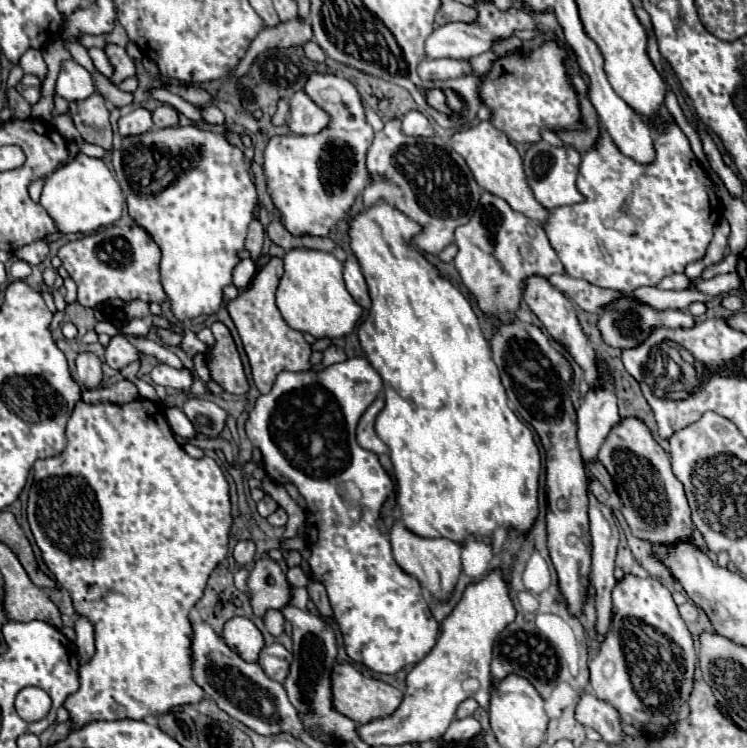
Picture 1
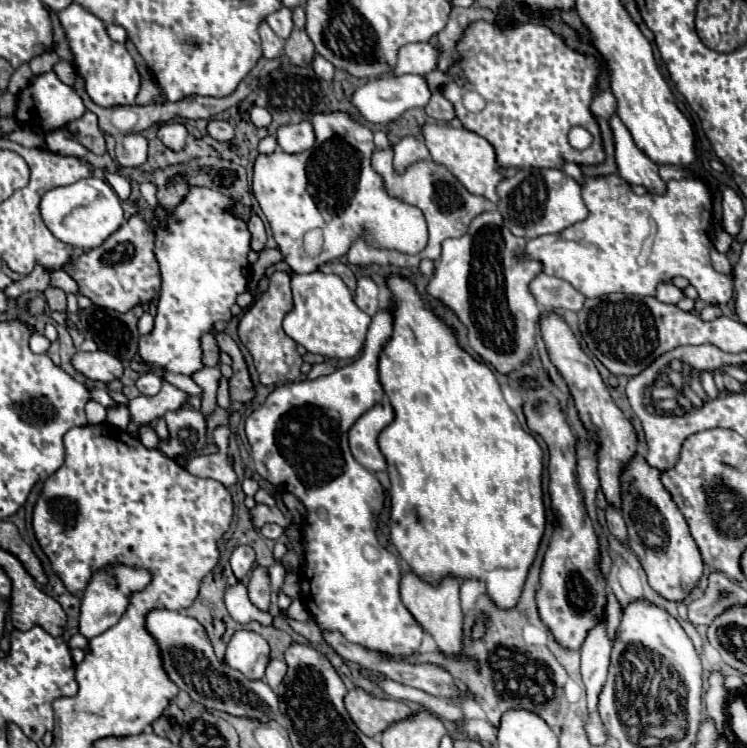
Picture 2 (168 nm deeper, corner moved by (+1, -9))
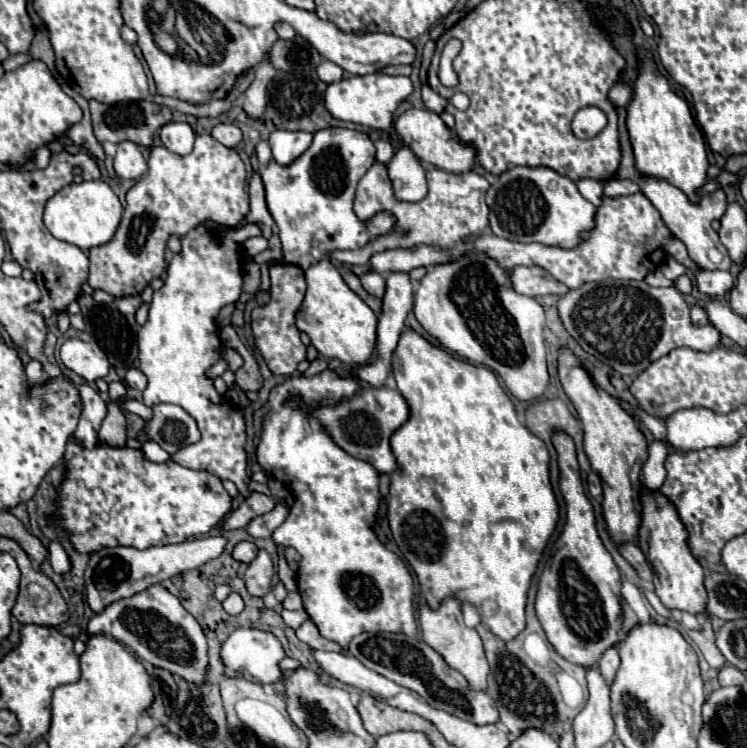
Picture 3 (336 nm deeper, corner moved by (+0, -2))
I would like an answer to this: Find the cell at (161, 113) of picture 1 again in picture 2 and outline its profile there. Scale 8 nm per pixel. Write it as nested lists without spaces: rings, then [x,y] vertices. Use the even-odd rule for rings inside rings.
[[[164,123],[158,127],[158,139],[172,151],[180,151],[186,143],[188,131],[180,123]]]

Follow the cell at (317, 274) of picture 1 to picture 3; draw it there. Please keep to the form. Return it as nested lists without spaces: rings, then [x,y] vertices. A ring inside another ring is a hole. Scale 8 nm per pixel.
[[[319,260],[305,270],[307,294],[297,312],[297,328],[307,332],[311,344],[325,358],[337,358],[345,364],[365,364],[377,346],[377,316],[375,312],[345,284],[331,260]]]

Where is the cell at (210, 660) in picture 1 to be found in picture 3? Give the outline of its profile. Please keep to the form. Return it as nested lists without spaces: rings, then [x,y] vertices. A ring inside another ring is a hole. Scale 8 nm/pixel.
[[[153,584],[143,592],[111,602],[103,612],[95,614],[89,620],[87,632],[109,634],[143,662],[179,674],[189,682],[205,682],[205,670],[207,670],[205,634],[197,624],[197,620],[181,606],[179,598],[173,596],[161,584]]]

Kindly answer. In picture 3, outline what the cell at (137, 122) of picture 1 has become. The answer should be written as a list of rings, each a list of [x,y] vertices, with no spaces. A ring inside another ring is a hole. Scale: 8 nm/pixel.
[[[121,142],[117,146],[113,168],[121,180],[141,180],[147,172],[147,162],[133,142]]]

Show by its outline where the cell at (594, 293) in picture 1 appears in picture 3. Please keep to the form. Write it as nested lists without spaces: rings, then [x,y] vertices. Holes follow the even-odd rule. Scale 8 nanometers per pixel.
[[[515,266],[513,270],[509,270],[509,280],[513,282],[513,290],[517,294],[523,296],[539,296],[539,294],[557,294],[563,296],[569,288],[561,286],[561,282],[557,282],[555,278],[549,278],[549,274],[545,274],[545,270],[541,270],[539,266]]]

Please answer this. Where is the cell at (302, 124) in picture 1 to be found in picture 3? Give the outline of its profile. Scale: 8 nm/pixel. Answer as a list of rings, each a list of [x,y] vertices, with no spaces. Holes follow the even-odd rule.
[[[275,130],[269,136],[269,146],[273,152],[273,160],[279,166],[289,166],[297,160],[311,144],[311,134],[305,132],[289,132],[289,130]]]

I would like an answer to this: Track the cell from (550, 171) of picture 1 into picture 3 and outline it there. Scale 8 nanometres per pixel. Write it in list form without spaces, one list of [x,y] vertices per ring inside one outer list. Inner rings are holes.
[[[517,168],[501,174],[487,190],[491,232],[513,242],[539,242],[557,248],[575,248],[583,242],[581,234],[595,228],[597,208],[585,200],[577,186],[555,170]]]

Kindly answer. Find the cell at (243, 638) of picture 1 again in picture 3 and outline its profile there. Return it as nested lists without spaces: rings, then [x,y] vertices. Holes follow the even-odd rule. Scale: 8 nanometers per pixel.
[[[237,628],[221,646],[221,660],[227,668],[239,672],[245,680],[257,682],[257,684],[275,684],[281,680],[281,668],[279,662],[285,658],[285,650],[281,642],[265,630],[257,628]]]

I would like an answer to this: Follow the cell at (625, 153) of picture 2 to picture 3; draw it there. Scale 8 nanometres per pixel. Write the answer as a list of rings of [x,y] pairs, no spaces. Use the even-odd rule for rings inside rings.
[[[641,178],[637,182],[641,186],[641,192],[659,210],[665,226],[673,232],[675,238],[679,238],[685,244],[689,258],[697,266],[701,266],[703,270],[729,270],[731,268],[729,256],[725,254],[725,246],[721,246],[717,232],[711,228],[711,222],[723,216],[727,208],[727,196],[721,188],[717,188],[711,194],[705,194],[701,200],[701,206],[689,206],[689,200],[685,198],[685,194],[681,194],[675,186],[665,186],[665,182],[641,182]]]

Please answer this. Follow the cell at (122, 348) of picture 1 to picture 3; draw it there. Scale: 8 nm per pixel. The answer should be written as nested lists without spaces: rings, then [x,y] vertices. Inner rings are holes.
[[[67,338],[59,350],[59,356],[69,370],[79,374],[87,382],[95,382],[109,372],[109,360],[95,340],[83,342],[79,338]]]

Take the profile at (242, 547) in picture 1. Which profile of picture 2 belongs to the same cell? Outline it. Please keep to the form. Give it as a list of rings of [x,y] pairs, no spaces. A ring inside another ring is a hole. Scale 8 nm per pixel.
[[[246,545],[236,547],[234,553],[232,553],[232,557],[230,557],[230,565],[232,565],[234,575],[238,579],[242,579],[254,567],[254,559],[256,559],[256,555],[254,555],[252,547],[246,547]]]

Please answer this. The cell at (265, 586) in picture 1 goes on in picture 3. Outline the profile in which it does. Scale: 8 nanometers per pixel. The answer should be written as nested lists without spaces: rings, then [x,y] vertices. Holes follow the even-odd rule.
[[[259,550],[257,558],[249,564],[243,580],[247,584],[249,594],[253,596],[265,596],[271,590],[271,578],[275,573],[271,556],[267,554],[267,550]]]

